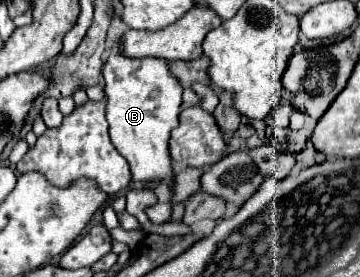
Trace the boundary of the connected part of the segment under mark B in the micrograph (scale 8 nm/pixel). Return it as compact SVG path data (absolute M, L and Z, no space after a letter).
M118 41L110 47L110 55L102 69L104 77L104 93L106 93L106 119L110 125L110 139L118 153L128 161L132 179L134 181L166 181L172 183L172 169L170 169L170 153L168 153L168 139L170 131L178 125L178 113L182 105L182 85L170 73L166 59L130 59L122 55L122 47Z

